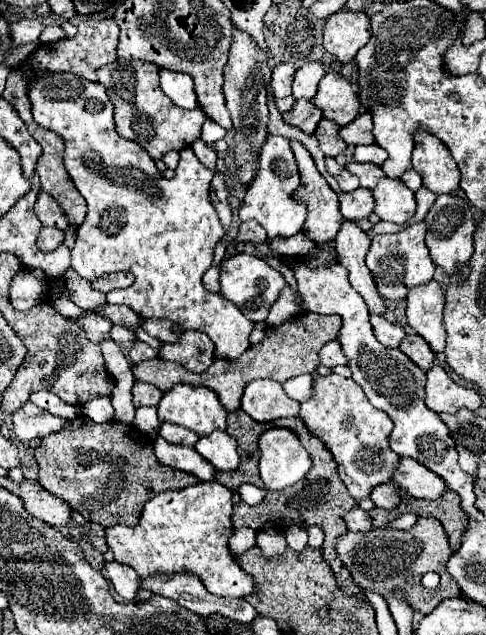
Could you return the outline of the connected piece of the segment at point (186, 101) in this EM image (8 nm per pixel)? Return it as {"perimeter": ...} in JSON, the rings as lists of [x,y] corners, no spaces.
{"perimeter":[[[161,71],[161,91],[175,99],[175,103],[181,109],[193,110],[199,107],[195,89],[193,89],[193,79],[185,73],[173,73],[173,71]]]}

